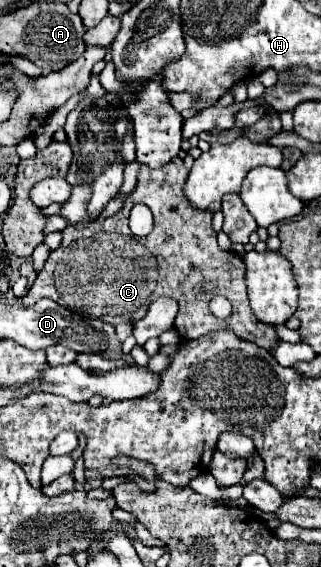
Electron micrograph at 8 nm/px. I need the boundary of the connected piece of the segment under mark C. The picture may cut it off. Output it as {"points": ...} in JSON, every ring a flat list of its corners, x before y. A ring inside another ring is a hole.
{"points":[[174,157,172,161,168,161,168,165,162,165,158,169,150,169,142,165,136,189,132,191,132,195,126,199,126,205,116,215,94,221,94,223,86,223,86,225,68,225,62,231,64,237,62,237,60,247,50,253,50,257,44,263,44,269,38,273,34,285,26,293,26,305,34,305,38,299,50,297,72,311,78,311,78,313,92,311,92,317,98,317,98,319,108,317,108,323,118,325,118,323,126,323,126,321,134,323,142,319,150,303,166,295,166,297,176,299,180,305,180,311,174,321,174,329,182,337,196,339,218,329,230,329,238,337,250,339,256,345,272,351,274,345,278,343,278,337,276,337,274,327,258,321,250,309,246,281,244,281,246,265,234,251,224,251,218,247,216,231,212,231,212,213,198,211,190,205,190,201,186,201,186,195,184,195,186,177,188,177,188,169,184,167,184,161,180,157],[134,203,144,203,146,207,150,207,154,215,154,229,148,237,142,237,142,239,132,237,128,231,128,213],[208,279,214,281,215,288,212,293,225,296,232,303,232,315,227,319,218,319,208,311,210,295,202,293,202,281,208,281]]}

